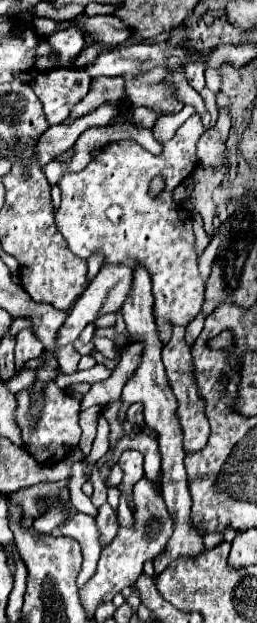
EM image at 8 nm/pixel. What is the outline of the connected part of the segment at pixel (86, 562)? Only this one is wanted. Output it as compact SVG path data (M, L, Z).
M77 512L75 516L67 518L59 526L59 530L61 530L61 534L71 536L77 542L81 542L81 548L83 548L83 568L81 568L81 572L77 576L77 584L83 586L83 582L87 582L87 578L91 578L91 574L95 574L95 562L99 560L99 554L101 554L97 522L95 522L95 518Z

